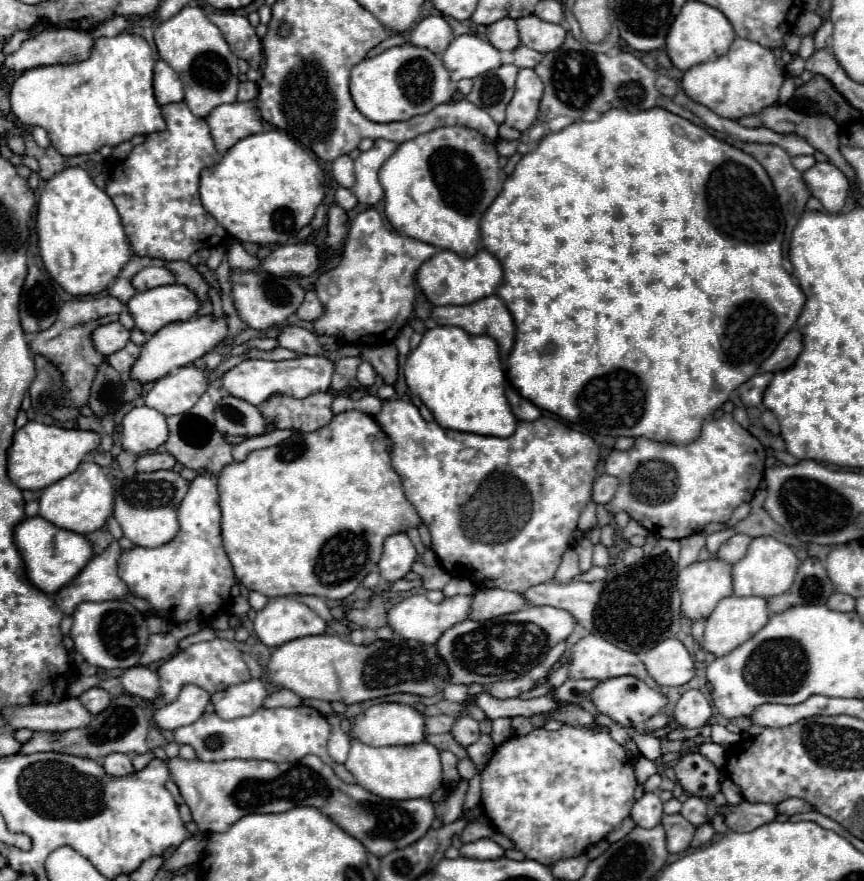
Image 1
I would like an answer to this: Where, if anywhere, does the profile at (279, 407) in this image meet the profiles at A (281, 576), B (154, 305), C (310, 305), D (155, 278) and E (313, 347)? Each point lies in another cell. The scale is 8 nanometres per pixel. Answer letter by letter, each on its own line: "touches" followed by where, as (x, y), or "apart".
A: touches (315, 429)
B: apart
C: apart
D: apart
E: apart

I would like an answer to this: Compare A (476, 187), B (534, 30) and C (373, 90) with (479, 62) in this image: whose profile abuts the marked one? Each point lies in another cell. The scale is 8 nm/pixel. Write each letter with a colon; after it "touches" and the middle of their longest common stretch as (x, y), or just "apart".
A: apart
B: apart
C: touches (447, 68)

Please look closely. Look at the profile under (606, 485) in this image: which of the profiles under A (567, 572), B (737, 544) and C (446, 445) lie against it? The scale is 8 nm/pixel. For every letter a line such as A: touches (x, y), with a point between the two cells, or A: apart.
A: apart
B: apart
C: touches (592, 486)

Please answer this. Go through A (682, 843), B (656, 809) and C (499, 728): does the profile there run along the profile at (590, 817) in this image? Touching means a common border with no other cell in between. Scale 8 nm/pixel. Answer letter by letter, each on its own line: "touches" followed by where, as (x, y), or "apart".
A: apart
B: touches (630, 808)
C: touches (504, 741)

